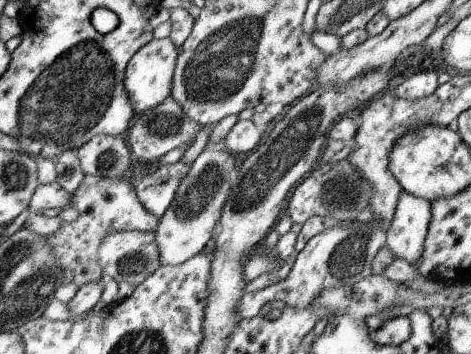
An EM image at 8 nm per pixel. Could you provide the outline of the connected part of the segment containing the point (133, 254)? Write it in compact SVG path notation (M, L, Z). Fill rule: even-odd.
M124 230L107 235L98 245L98 263L106 278L132 285L140 285L148 275L152 275L160 267L158 247L154 241L154 231Z

